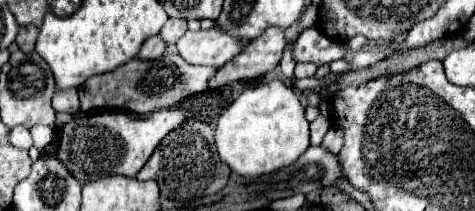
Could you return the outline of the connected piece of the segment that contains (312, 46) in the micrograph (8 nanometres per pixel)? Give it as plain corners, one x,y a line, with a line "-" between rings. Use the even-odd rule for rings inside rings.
307,28
299,34
295,46
295,62
313,62
315,66
331,64
333,60
341,60
347,56
347,48
325,34
319,34
317,28

